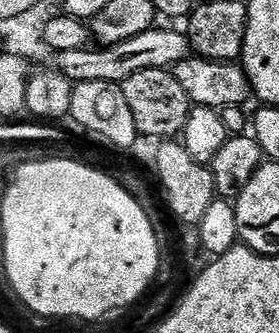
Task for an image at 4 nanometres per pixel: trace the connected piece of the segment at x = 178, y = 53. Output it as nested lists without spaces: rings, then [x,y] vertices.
[[[161,26],[149,28],[144,34],[136,34],[136,38],[128,38],[122,50],[112,46],[103,47],[102,52],[79,50],[67,52],[61,57],[61,71],[67,80],[81,82],[83,80],[103,80],[109,84],[127,80],[132,74],[143,72],[149,68],[167,69],[181,60],[187,59],[192,52],[192,44],[178,32],[165,32]]]

